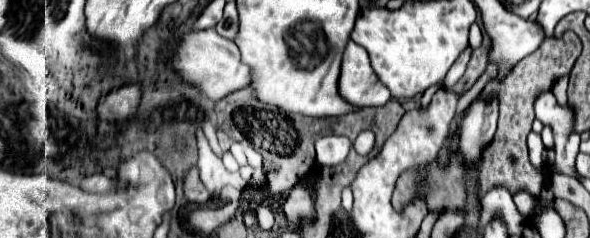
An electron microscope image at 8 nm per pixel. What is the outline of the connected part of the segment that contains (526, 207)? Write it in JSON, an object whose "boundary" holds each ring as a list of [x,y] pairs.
{"boundary":[[[517,191],[515,195],[513,195],[513,203],[515,203],[515,207],[517,207],[517,211],[523,215],[523,217],[527,217],[533,209],[531,209],[531,205],[535,203],[537,199],[531,195],[531,193],[527,193],[527,191]]]}

